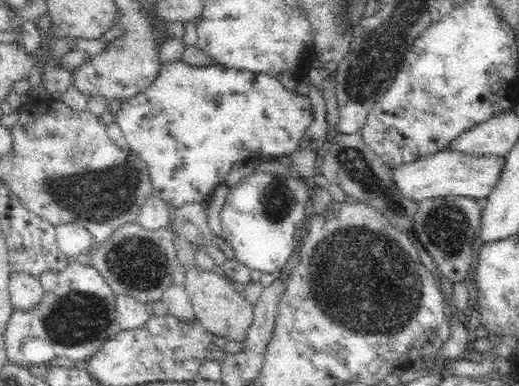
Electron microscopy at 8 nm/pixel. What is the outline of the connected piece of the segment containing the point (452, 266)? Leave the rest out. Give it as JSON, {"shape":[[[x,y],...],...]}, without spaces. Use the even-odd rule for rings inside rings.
{"shape":[[[434,196],[418,202],[413,230],[416,232],[419,243],[433,258],[438,270],[453,285],[457,282],[464,282],[471,268],[473,261],[471,248],[473,248],[475,232],[478,231],[480,225],[482,210],[480,202],[470,196]]]}

